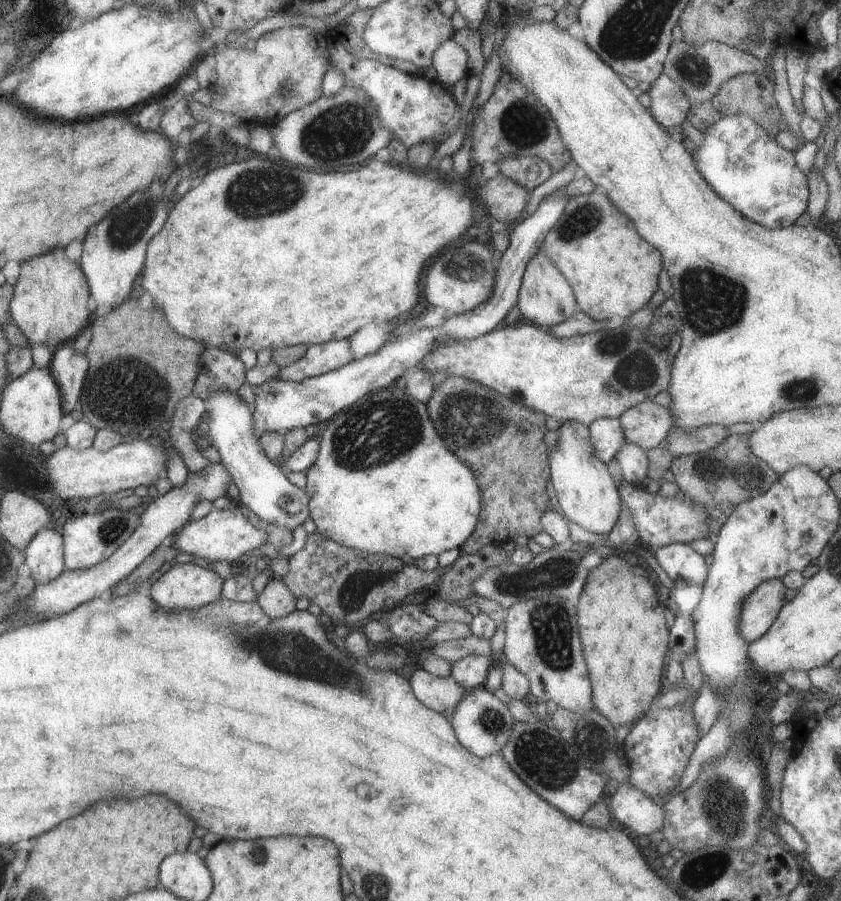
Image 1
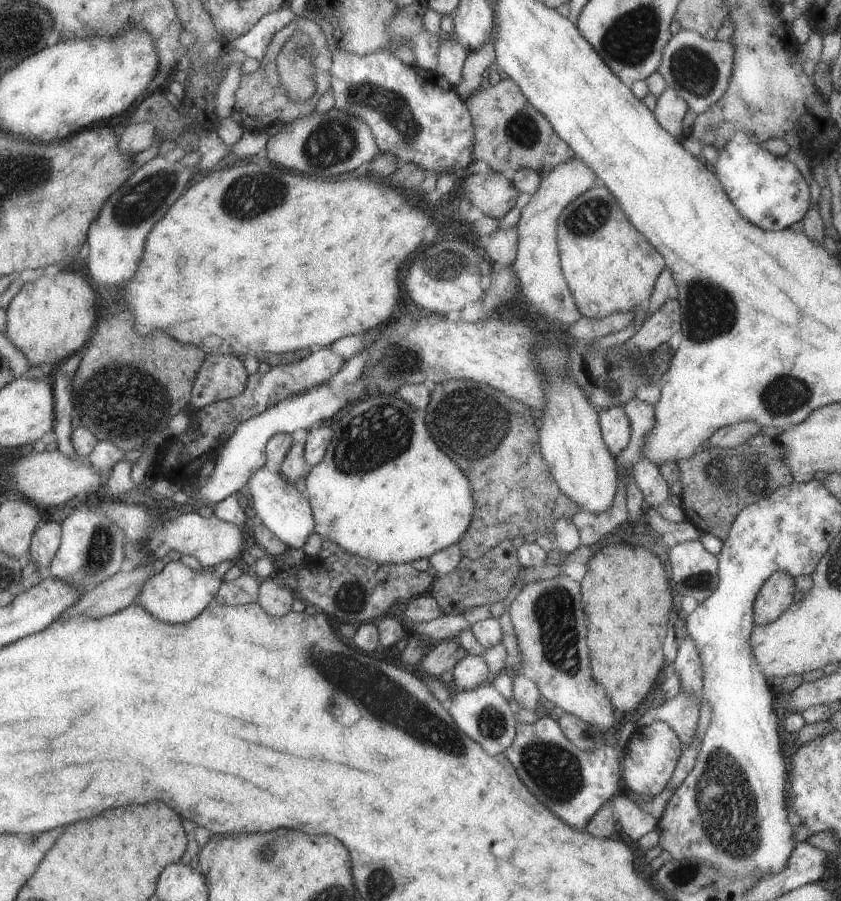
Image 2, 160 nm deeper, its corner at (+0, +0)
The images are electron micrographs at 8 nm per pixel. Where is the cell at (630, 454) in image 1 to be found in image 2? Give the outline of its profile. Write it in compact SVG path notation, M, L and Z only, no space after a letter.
M639 459L632 466L632 475L641 491L645 505L655 508L662 502L670 502L670 485L661 476L658 466L655 466L649 459Z

